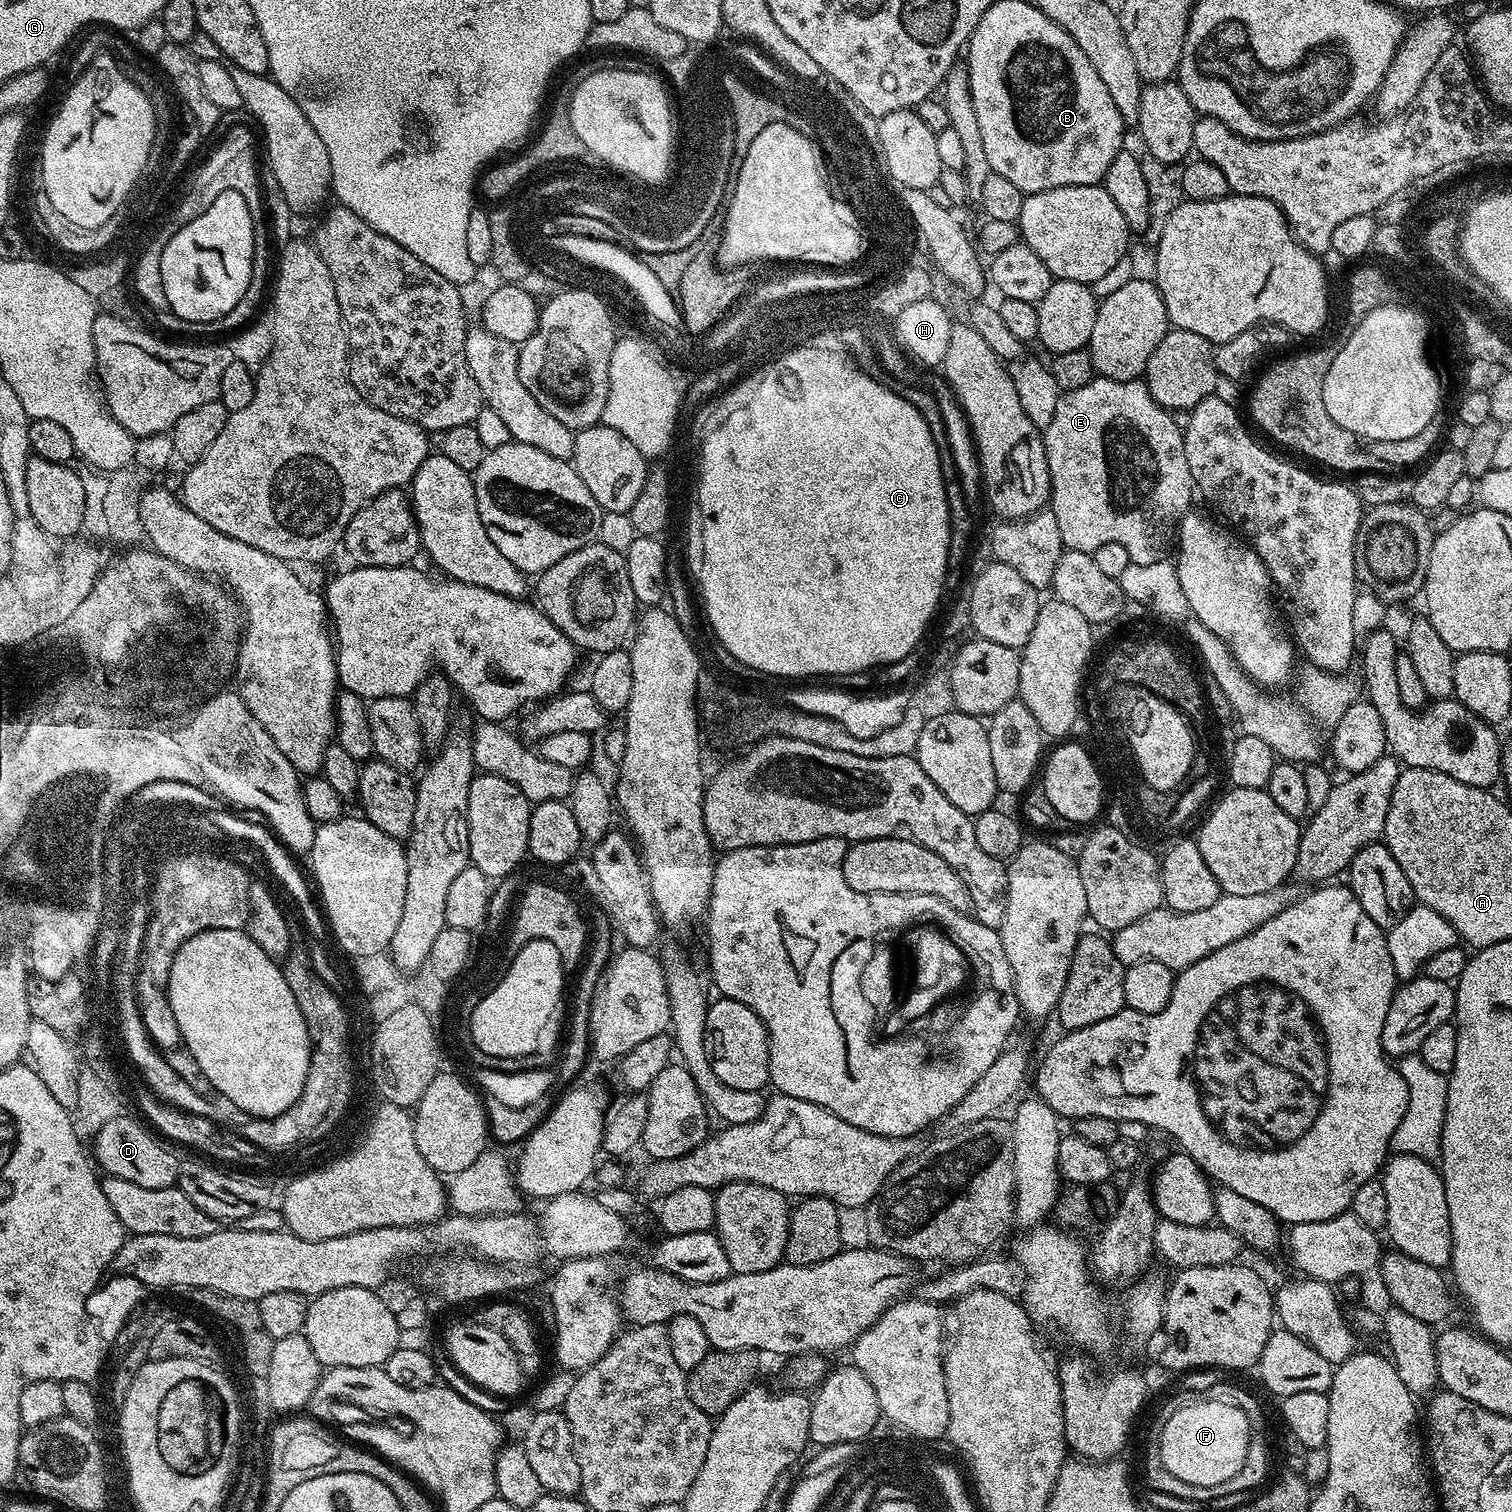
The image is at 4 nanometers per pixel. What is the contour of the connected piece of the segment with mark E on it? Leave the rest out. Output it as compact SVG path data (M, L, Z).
M1097 375L1086 386L1078 390L1070 390L1061 395L1058 402L1058 410L1054 410L1054 418L1048 428L1043 429L1044 449L1046 450L1046 462L1050 470L1050 482L1052 494L1050 497L1050 510L1054 518L1058 518L1058 530L1062 534L1062 542L1065 549L1070 552L1093 552L1098 546L1106 546L1106 542L1118 542L1126 546L1126 554L1130 554L1132 563L1145 564L1146 562L1158 562L1169 555L1168 547L1173 547L1178 536L1180 519L1188 515L1193 507L1194 485L1190 466L1186 466L1186 450L1184 449L1184 434L1181 425L1176 425L1177 417L1167 408L1163 408L1150 394L1147 383L1139 380L1111 380L1105 376Z

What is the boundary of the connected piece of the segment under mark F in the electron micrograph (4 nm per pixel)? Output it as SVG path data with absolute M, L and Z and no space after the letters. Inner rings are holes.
M1198 1399L1178 1410L1166 1422L1160 1436L1162 1462L1174 1478L1188 1484L1189 1489L1211 1490L1226 1478L1234 1478L1246 1462L1246 1450L1254 1429L1239 1403L1227 1400Z

